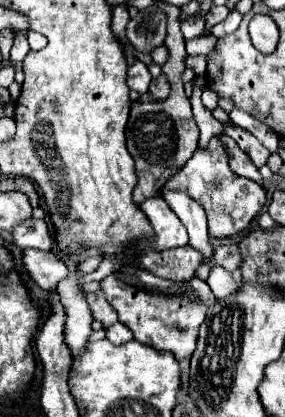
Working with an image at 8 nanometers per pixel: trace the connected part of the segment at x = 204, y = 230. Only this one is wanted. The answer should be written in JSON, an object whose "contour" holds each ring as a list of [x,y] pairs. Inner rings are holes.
{"contour":[[[164,191],[162,197],[168,201],[172,211],[186,225],[192,247],[196,251],[200,251],[202,261],[212,263],[214,247],[212,247],[212,241],[210,241],[212,237],[208,233],[208,219],[206,219],[204,209],[196,201],[192,201],[192,197],[188,197],[186,193],[180,193],[180,191]]]}

